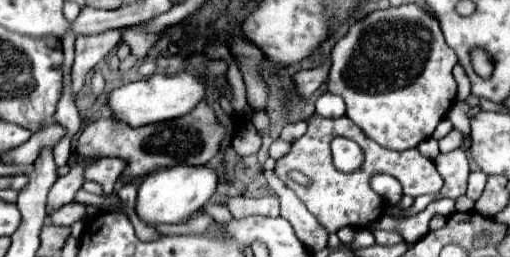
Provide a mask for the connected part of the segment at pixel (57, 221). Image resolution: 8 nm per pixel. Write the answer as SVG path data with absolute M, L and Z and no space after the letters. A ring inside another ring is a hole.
M67 203L59 209L55 209L53 213L49 213L49 219L55 226L68 226L71 227L75 221L83 219L85 217L85 205L83 203Z

